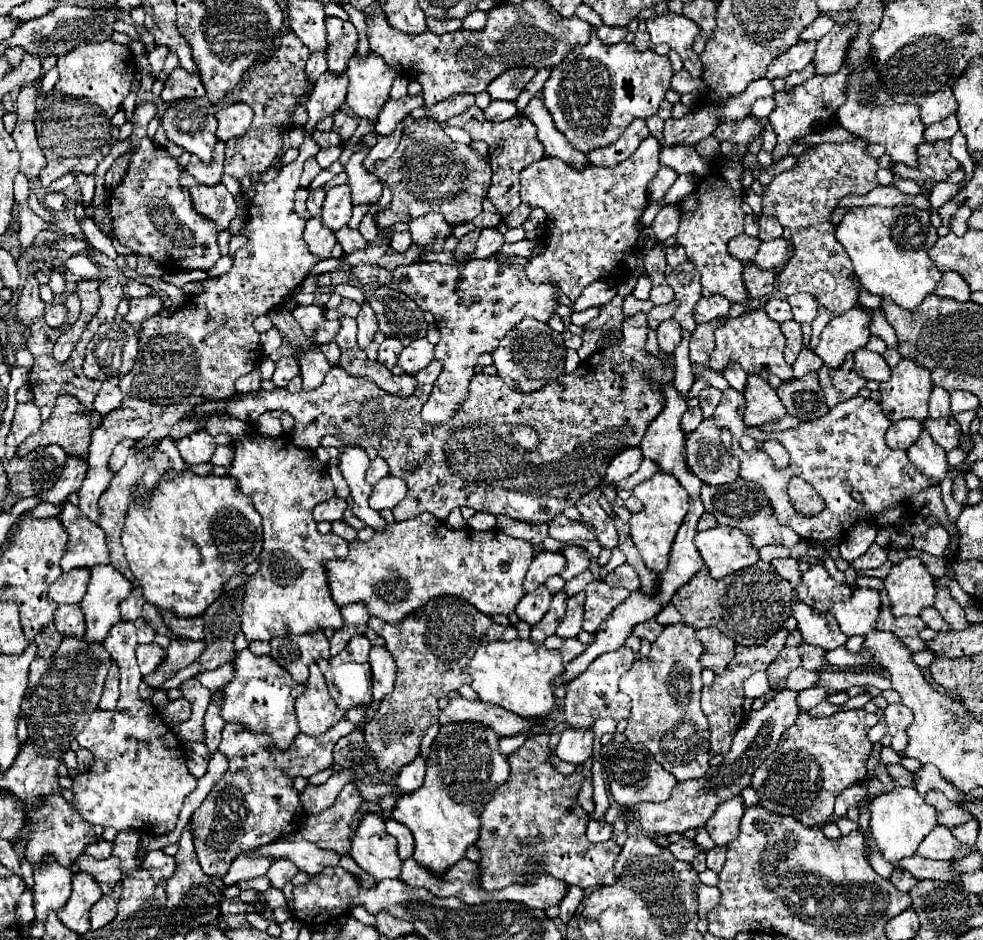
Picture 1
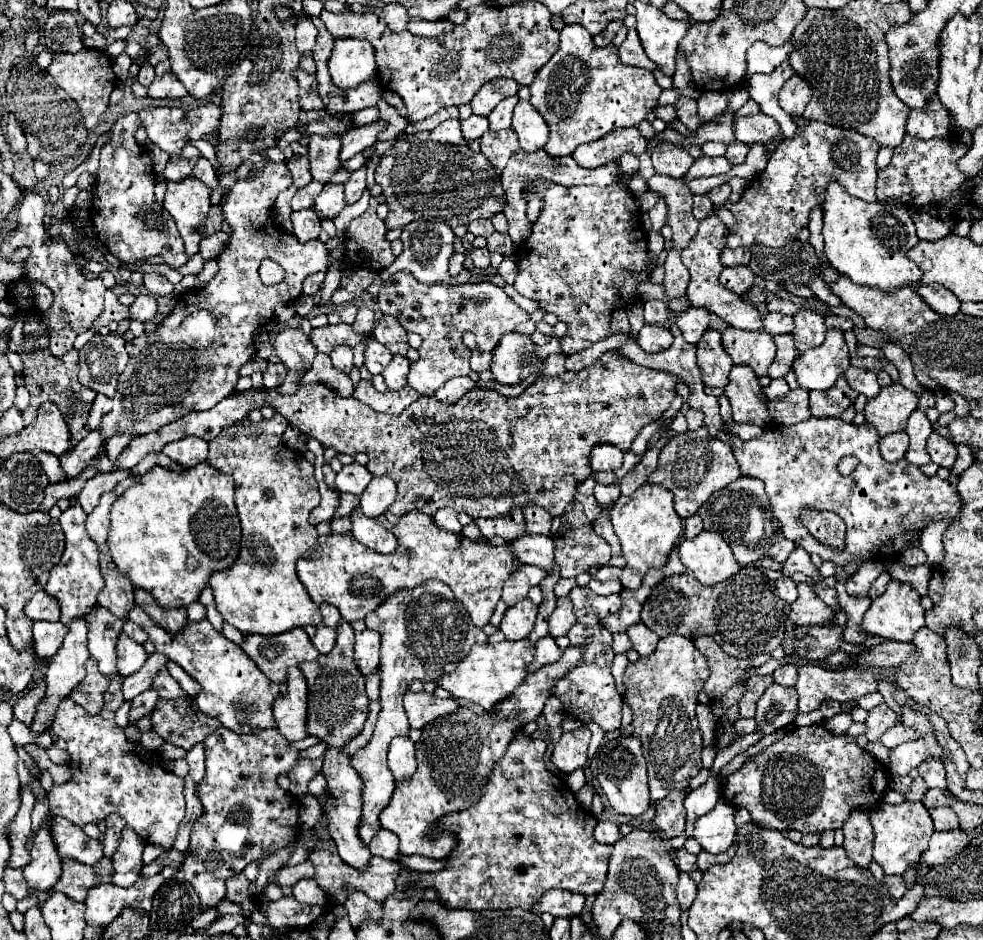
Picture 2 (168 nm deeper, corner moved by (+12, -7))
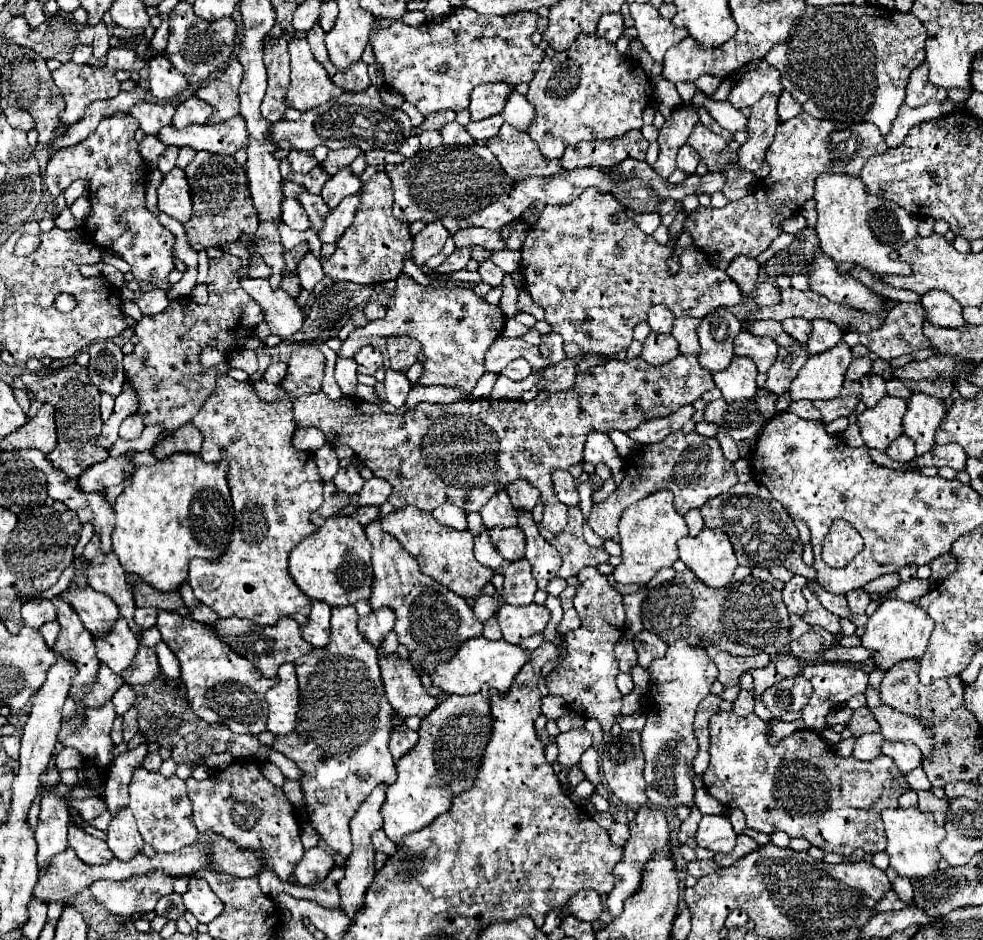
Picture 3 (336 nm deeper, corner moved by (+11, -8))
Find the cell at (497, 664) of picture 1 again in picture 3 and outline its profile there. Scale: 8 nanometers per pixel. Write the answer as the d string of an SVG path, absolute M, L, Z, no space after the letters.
M483 635L481 637L473 637L469 641L465 641L457 655L453 655L453 659L439 663L435 667L435 673L431 675L431 681L435 687L439 687L443 693L449 695L473 695L481 689L481 685L489 685L493 689L497 689L499 693L507 693L515 675L521 671L521 667L529 661L529 651L521 649L519 645L513 645L505 639L499 641L487 641Z

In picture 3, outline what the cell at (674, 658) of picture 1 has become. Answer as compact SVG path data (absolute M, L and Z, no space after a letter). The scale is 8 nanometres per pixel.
M685 641L669 645L665 659L657 659L647 669L649 673L649 697L647 697L647 725L641 731L641 749L645 753L645 783L647 799L665 809L685 805L695 807L693 767L691 761L697 755L697 739L693 733L693 717L697 705L711 693L711 685L717 677L717 667L709 659L703 647L691 647Z

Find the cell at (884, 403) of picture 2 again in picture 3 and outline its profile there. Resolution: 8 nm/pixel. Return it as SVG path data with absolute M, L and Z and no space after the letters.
M887 395L879 401L877 407L865 409L857 421L865 445L871 449L885 451L891 441L903 433L901 421L905 415L905 407L907 401Z

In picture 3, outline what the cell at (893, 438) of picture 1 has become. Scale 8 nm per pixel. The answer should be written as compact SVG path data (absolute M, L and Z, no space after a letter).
M899 435L885 451L893 461L901 461L901 463L909 463L915 457L915 443L913 439L909 439L907 435Z

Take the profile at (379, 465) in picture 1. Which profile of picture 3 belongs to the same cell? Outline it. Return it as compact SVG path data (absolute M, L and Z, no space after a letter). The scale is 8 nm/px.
M349 465L349 467L341 467L341 469L335 473L333 483L335 483L341 491L345 491L345 493L349 493L349 495L355 495L355 493L361 491L365 479L359 475L359 471L357 471L355 465Z

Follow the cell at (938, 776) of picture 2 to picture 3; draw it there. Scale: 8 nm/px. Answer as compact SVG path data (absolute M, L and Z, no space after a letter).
M885 705L873 707L869 711L877 719L881 733L887 741L911 741L923 751L923 755L929 755L929 751L933 749L931 737L927 735L925 727L921 727L921 723L917 723L915 719L909 719L907 715L901 715Z

